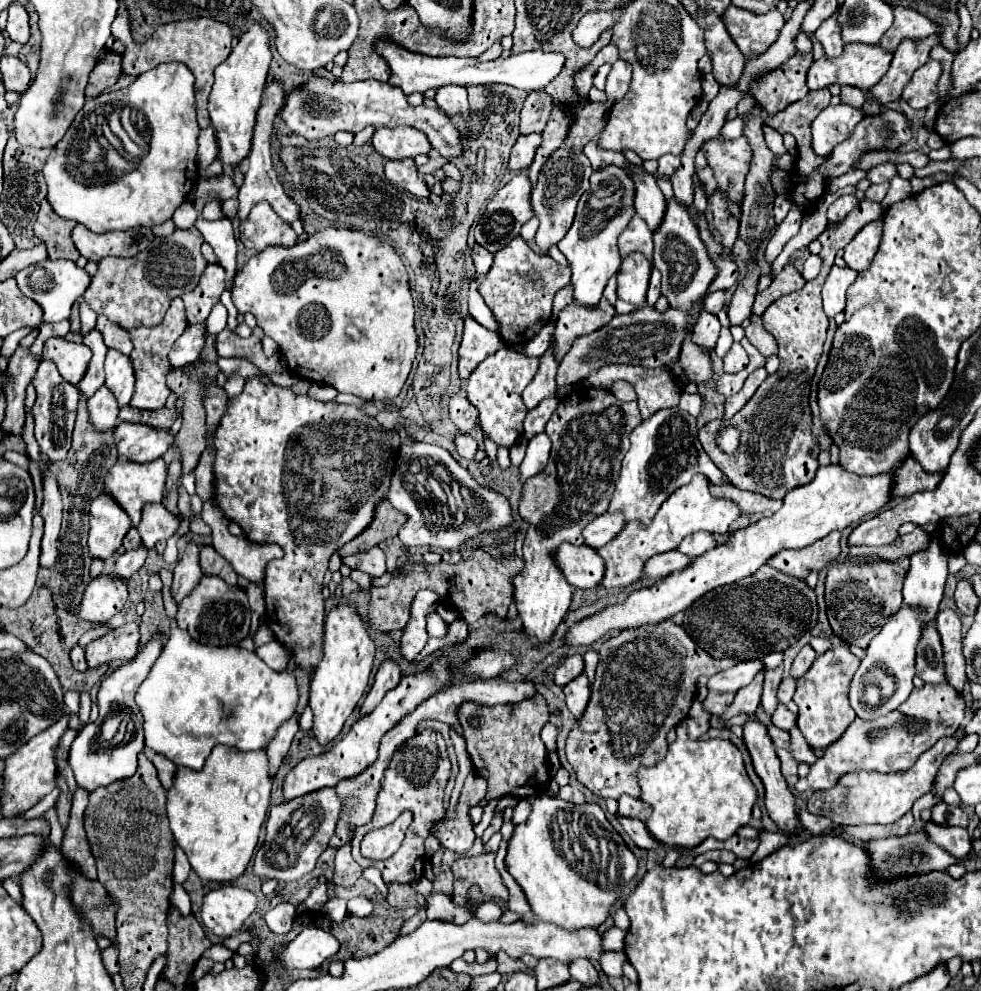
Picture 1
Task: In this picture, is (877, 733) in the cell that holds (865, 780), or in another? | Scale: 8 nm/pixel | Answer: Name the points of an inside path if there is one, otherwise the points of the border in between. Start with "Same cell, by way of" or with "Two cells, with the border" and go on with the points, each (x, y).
Two cells, with the border (814, 792), (834, 787), (842, 775), (852, 771), (876, 770), (882, 773), (891, 773), (910, 769), (920, 758), (920, 755), (923, 755), (930, 747)

